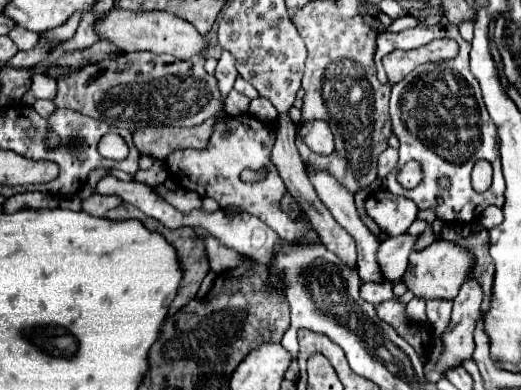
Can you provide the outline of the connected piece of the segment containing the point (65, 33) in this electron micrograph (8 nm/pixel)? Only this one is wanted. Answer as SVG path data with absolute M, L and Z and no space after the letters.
M71 17L65 25L61 25L61 27L57 27L57 29L51 29L51 31L47 31L47 33L41 33L41 39L45 39L45 37L61 37L61 41L71 39L71 37L75 35L75 29L77 29L77 25L79 25L79 19L81 19L81 17Z

